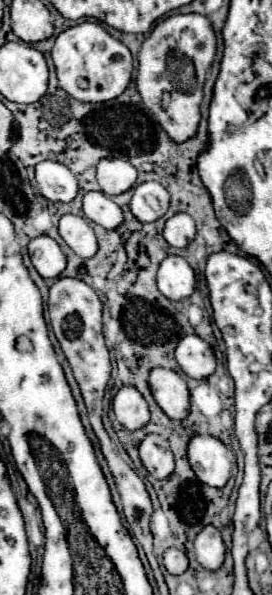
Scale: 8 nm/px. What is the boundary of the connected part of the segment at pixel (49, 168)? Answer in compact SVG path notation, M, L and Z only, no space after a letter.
M44 160L36 164L36 184L46 200L70 202L78 194L78 182L74 174L56 160Z

